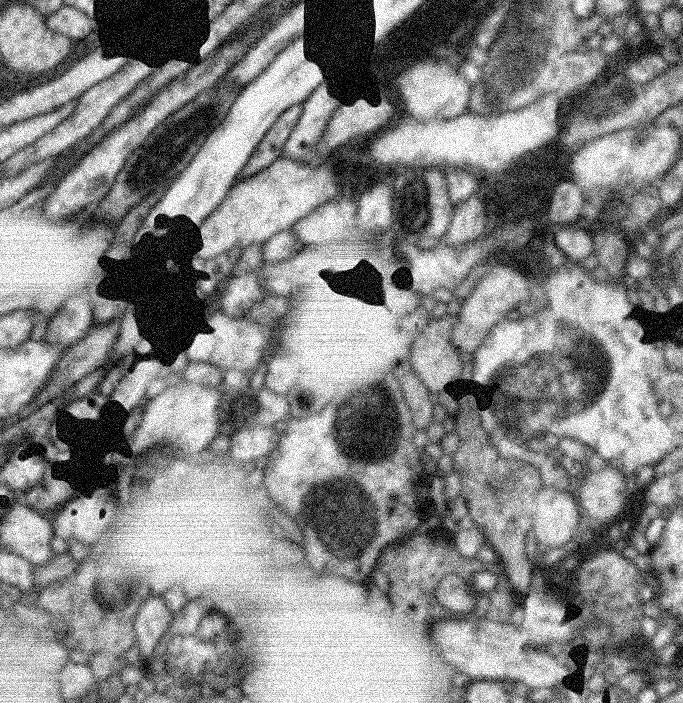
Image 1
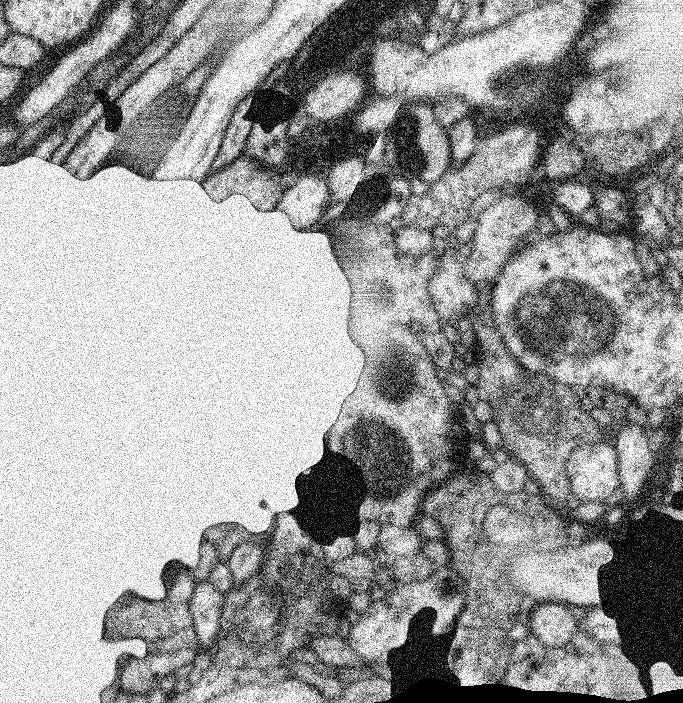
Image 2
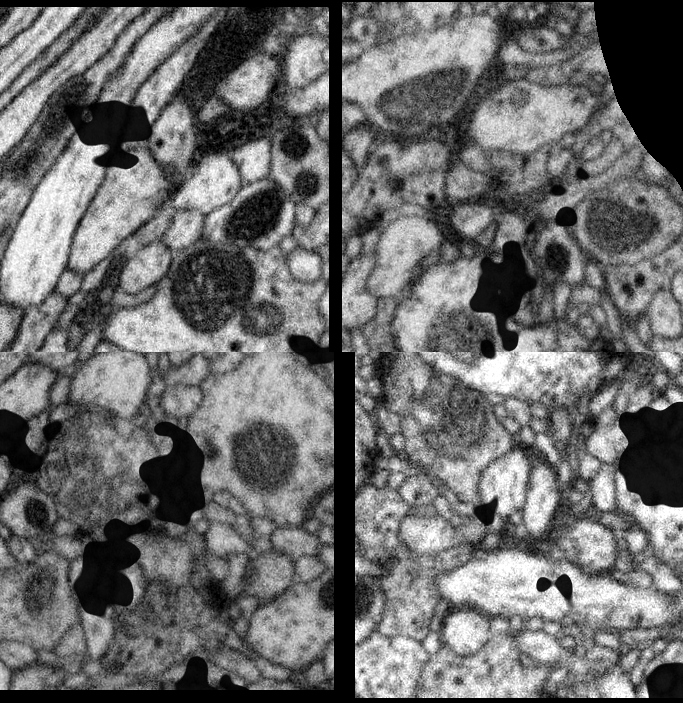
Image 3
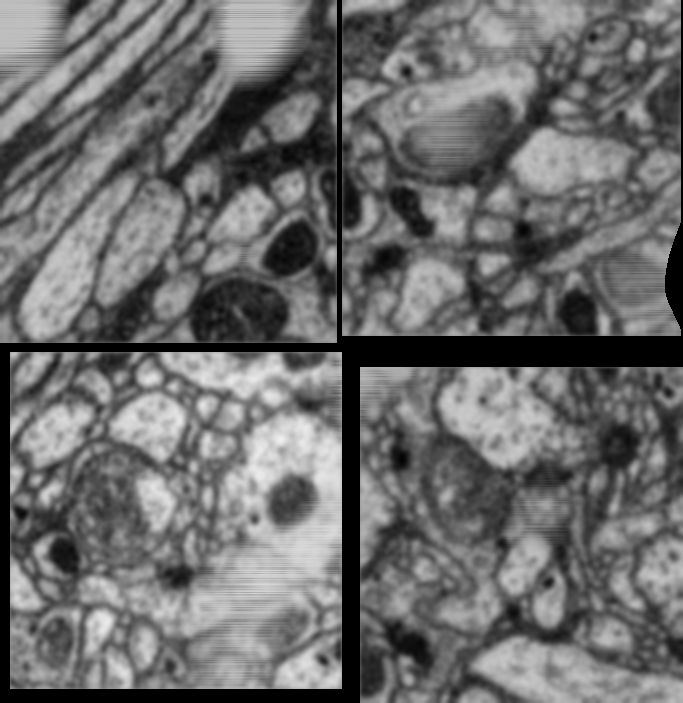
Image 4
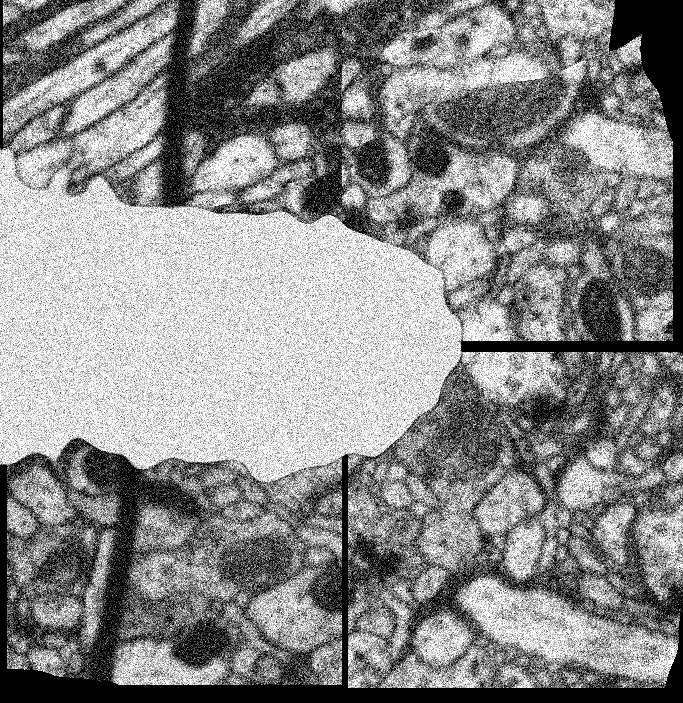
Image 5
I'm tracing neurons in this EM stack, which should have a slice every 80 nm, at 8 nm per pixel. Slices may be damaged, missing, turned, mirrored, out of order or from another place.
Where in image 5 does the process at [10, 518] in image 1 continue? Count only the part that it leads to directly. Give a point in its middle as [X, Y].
[46, 498]

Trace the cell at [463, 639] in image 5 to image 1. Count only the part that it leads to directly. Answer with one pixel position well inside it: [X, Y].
[490, 702]

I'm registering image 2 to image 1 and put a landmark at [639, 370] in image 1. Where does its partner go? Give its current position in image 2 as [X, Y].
[653, 313]

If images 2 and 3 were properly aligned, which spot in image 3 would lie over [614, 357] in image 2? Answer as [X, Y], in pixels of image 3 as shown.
[522, 370]

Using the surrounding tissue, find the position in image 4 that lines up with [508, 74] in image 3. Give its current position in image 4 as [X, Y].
[531, 120]

